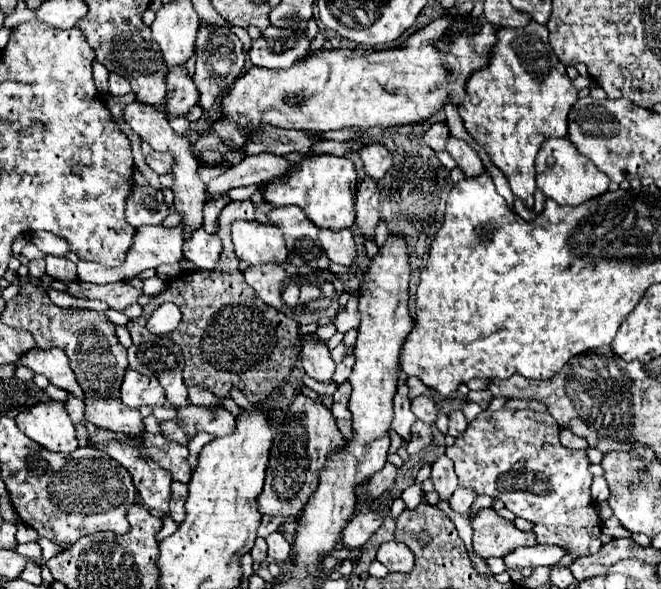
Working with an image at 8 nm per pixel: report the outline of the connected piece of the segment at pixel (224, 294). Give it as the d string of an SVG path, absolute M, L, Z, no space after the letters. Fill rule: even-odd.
M250 200L226 204L226 208L218 216L218 238L222 240L224 252L218 264L214 266L214 270L202 270L200 274L182 272L168 284L168 290L164 290L162 294L166 294L164 302L176 302L176 306L182 312L180 326L176 328L174 334L176 334L176 342L180 342L186 360L186 366L182 370L186 388L200 386L220 398L230 398L230 392L238 388L252 404L262 404L288 378L288 374L296 366L300 334L298 334L298 324L286 314L278 312L276 308L266 306L266 310L252 310L262 306L262 302L256 298L256 292L246 284L244 274L238 270L238 258L232 254L234 246L230 234L226 234L226 228L234 220L254 220L254 204Z

